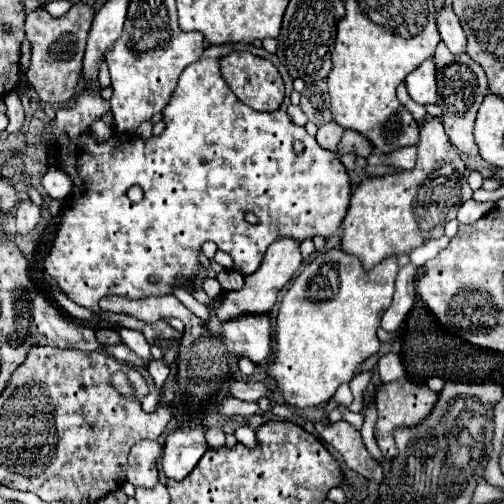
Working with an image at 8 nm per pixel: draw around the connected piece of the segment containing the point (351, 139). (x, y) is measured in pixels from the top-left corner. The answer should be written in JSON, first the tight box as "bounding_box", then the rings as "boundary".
{"bounding_box":[338,130,374,158],"boundary":[[[344,130],[344,136],[338,144],[338,152],[346,154],[346,152],[354,152],[362,158],[366,158],[368,154],[374,152],[374,146],[366,140],[366,136],[362,136],[360,132],[352,132],[352,130]]]}

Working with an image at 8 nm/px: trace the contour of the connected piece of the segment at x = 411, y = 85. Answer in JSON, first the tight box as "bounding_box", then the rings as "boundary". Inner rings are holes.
{"bounding_box":[406,58,436,104],"boundary":[[[434,58],[424,60],[414,72],[406,76],[408,94],[418,104],[434,104],[436,102],[436,64]]]}

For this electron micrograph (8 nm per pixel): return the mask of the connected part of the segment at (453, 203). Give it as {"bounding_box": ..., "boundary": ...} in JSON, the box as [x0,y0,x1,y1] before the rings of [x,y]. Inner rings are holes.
{"bounding_box":[342,116,472,270],"boundary":[[[438,116],[420,124],[416,148],[418,160],[412,170],[388,164],[394,172],[362,180],[350,198],[350,208],[344,218],[342,248],[358,256],[366,270],[382,262],[386,256],[400,256],[422,246],[426,240],[444,236],[446,222],[456,218],[458,208],[472,198],[466,180],[466,164],[450,144]]]}

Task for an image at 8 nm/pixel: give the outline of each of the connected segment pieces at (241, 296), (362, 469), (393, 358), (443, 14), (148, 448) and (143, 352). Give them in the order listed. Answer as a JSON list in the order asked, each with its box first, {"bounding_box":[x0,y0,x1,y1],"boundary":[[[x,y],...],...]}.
[{"bounding_box":[216,238,302,320],"boundary":[[[278,238],[276,242],[272,242],[264,254],[264,260],[260,264],[260,268],[246,276],[246,284],[242,290],[236,290],[236,292],[230,292],[226,294],[222,306],[216,310],[218,318],[222,320],[230,320],[234,316],[240,316],[240,314],[264,314],[264,312],[270,312],[276,298],[278,298],[278,292],[292,280],[292,276],[296,274],[298,266],[302,264],[302,254],[300,254],[300,242],[298,240],[290,240],[290,238]]]},{"bounding_box":[316,420,384,482],"boundary":[[[340,420],[340,422],[318,422],[316,424],[316,430],[320,434],[320,438],[334,446],[346,466],[354,472],[358,472],[360,476],[364,476],[366,480],[374,480],[374,482],[380,482],[384,478],[384,470],[382,470],[382,464],[376,462],[364,442],[362,442],[362,436],[360,436],[360,430],[356,430],[350,422],[346,420]]]},{"bounding_box":[378,352,404,380],"boundary":[[[392,352],[380,356],[380,360],[378,360],[378,374],[380,374],[380,378],[386,378],[386,380],[402,378],[404,376],[404,368],[402,368],[400,356],[392,354]]]},{"bounding_box":[438,6,466,54],"boundary":[[[444,6],[440,12],[438,12],[438,30],[440,30],[440,36],[442,36],[442,42],[448,46],[448,50],[452,54],[462,54],[466,52],[466,36],[464,36],[464,30],[456,18],[456,14],[452,12],[450,6]]]},{"bounding_box":[128,442,162,486],"boundary":[[[140,442],[134,444],[128,454],[128,480],[134,486],[154,486],[158,482],[156,460],[162,452],[158,442]]]},{"bounding_box":[118,328,152,367],"boundary":[[[121,328],[118,331],[121,336],[122,343],[132,350],[139,357],[147,362],[147,367],[152,361],[150,344],[147,342],[144,335],[139,331],[134,331],[126,328]]]}]

